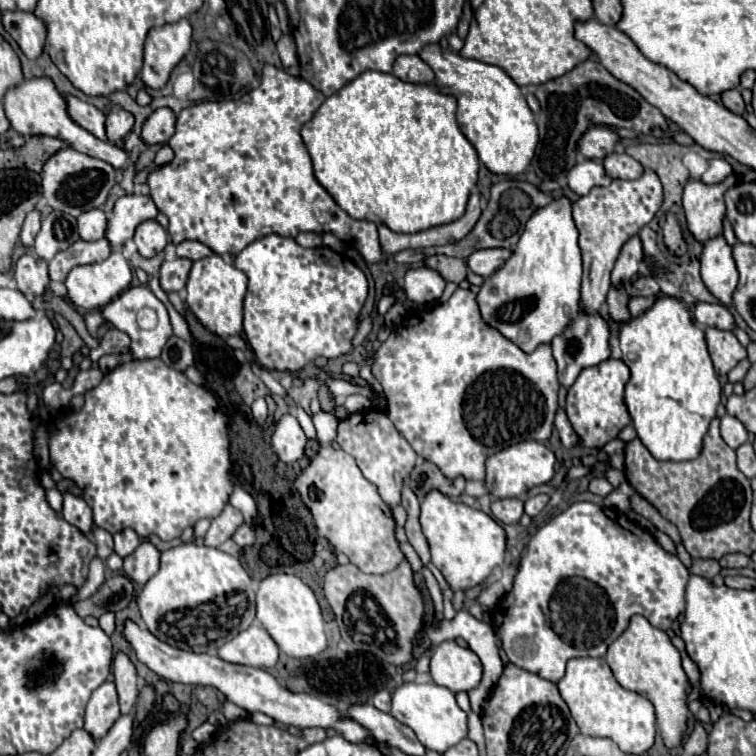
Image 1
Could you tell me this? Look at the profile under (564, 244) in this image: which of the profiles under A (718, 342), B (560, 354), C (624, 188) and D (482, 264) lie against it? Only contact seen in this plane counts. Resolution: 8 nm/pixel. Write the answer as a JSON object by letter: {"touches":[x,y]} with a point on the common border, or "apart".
{"A":"apart","B":{"touches":[565,326]},"C":{"touches":[581,253]},"D":{"touches":[500,267]}}

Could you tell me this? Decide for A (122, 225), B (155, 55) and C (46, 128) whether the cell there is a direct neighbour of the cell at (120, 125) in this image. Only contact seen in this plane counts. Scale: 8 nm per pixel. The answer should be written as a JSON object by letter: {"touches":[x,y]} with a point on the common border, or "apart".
{"A":"apart","B":"apart","C":{"touches":[113,142]}}

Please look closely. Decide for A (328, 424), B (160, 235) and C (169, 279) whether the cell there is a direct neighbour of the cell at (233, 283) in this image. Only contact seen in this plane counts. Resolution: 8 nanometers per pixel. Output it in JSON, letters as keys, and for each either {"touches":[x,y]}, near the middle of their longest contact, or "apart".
{"A":"apart","B":"apart","C":{"touches":[186,281]}}

